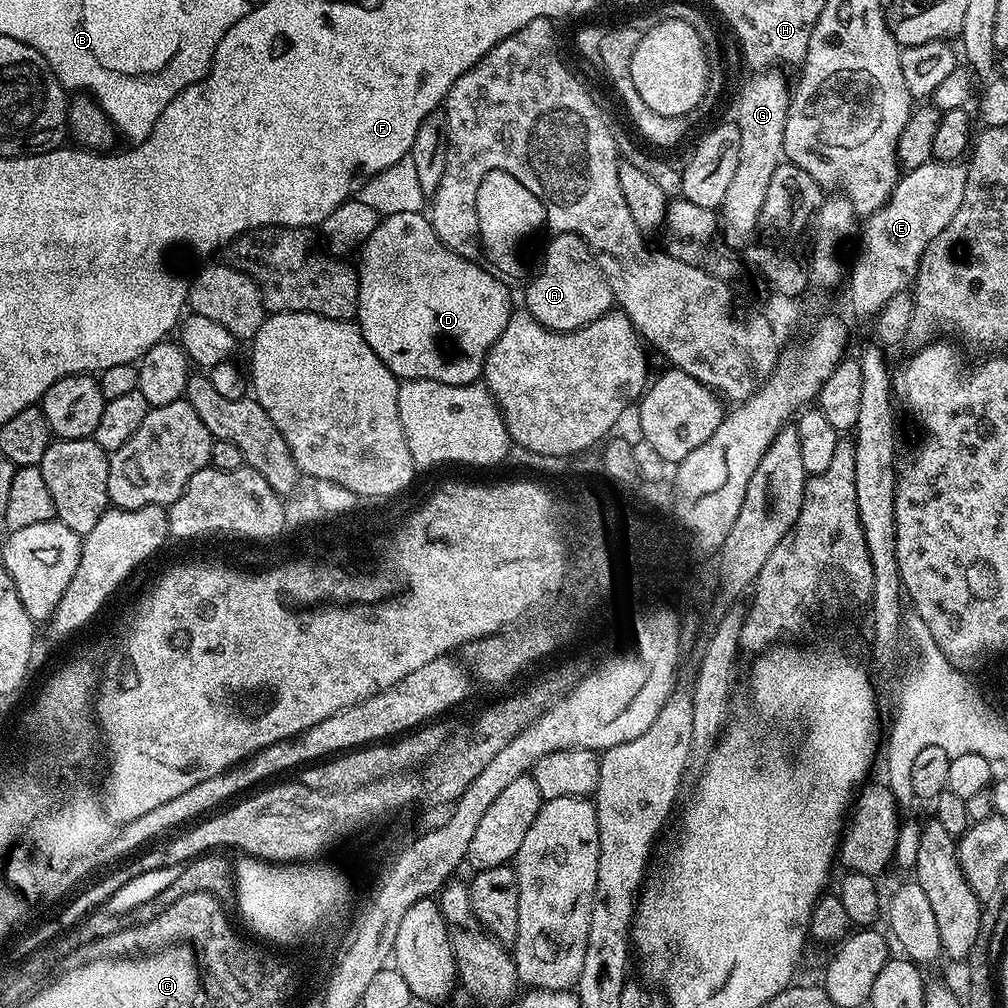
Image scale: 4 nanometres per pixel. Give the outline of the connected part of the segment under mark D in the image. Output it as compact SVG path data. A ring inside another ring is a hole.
M423 211L411 212L410 214L390 214L383 217L379 226L366 238L366 242L359 249L360 264L358 263L358 310L356 311L355 323L360 333L366 338L370 350L382 358L382 362L396 375L397 380L433 380L450 386L462 386L463 384L477 383L484 374L484 359L489 350L498 342L502 330L506 330L506 322L512 316L513 309L508 297L509 285L499 280L494 274L490 274L480 264L470 262L462 258L454 250L450 250L436 237L436 231L432 229L429 217Z

